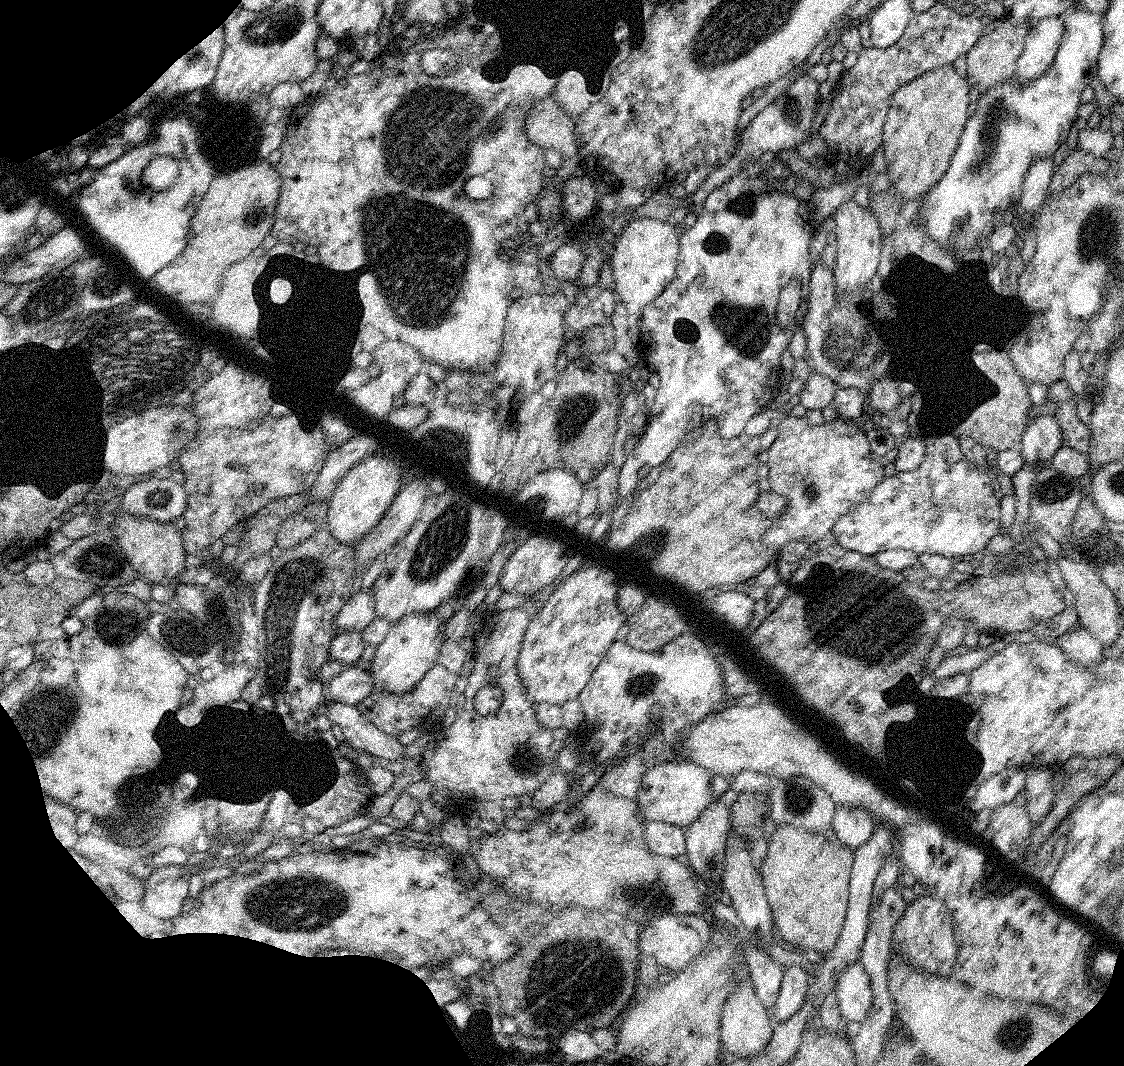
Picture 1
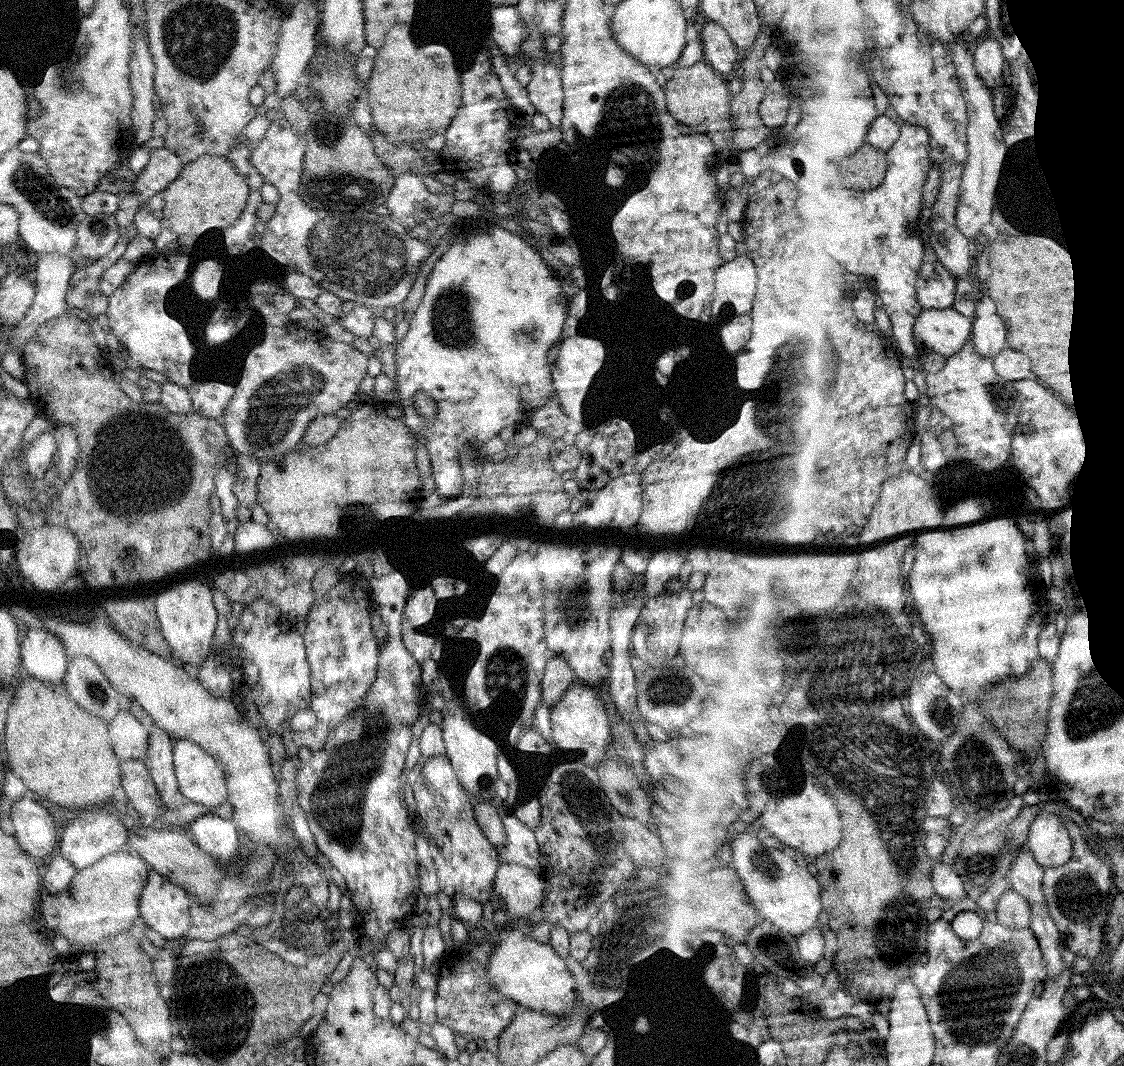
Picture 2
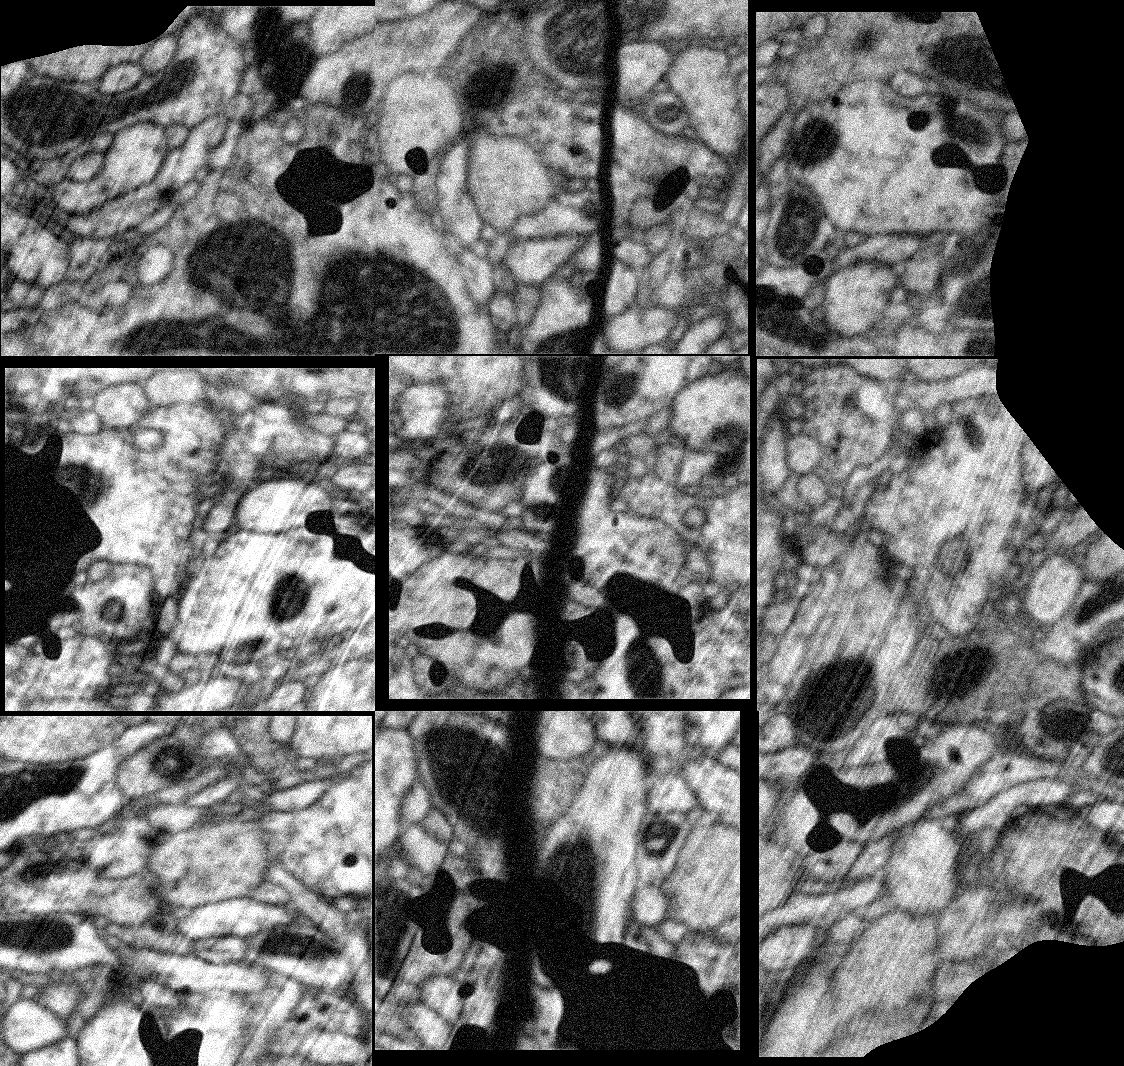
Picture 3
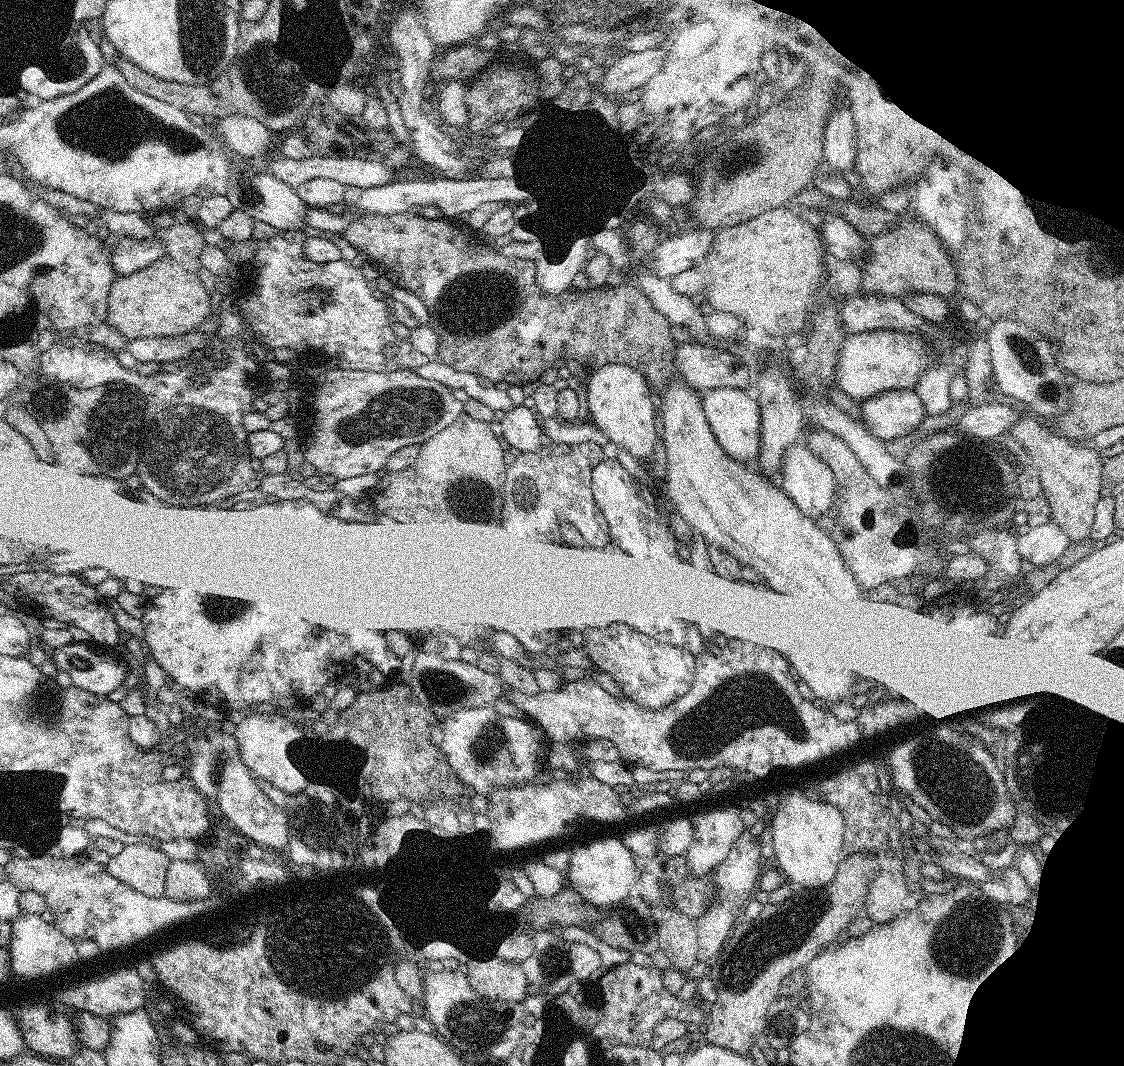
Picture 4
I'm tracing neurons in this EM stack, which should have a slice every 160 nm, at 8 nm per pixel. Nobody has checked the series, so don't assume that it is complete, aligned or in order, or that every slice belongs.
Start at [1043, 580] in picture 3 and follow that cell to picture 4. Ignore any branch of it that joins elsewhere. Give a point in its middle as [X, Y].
[1041, 545]

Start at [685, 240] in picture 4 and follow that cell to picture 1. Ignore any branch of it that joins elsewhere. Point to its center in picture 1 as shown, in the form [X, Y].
[851, 826]

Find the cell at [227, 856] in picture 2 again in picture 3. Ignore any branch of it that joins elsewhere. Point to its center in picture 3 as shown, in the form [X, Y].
[777, 733]

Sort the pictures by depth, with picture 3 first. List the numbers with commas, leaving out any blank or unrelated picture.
3, 1, 2, 4

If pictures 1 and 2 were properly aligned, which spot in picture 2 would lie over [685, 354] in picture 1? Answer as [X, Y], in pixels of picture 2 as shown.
[498, 400]

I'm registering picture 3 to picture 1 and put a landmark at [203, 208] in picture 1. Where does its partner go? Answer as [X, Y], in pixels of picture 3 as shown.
[357, 49]

